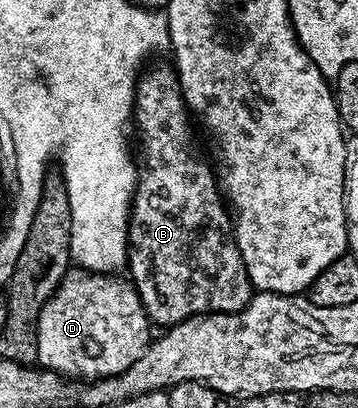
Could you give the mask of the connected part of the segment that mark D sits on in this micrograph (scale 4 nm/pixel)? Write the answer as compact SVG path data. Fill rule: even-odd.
M72 271L60 282L38 315L36 361L43 368L84 377L76 379L107 379L138 363L150 344L148 313L131 280L116 276Z

